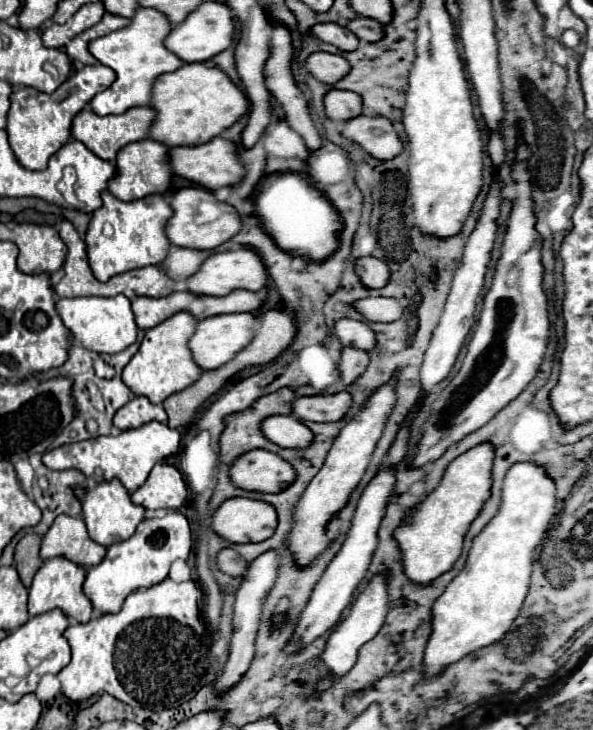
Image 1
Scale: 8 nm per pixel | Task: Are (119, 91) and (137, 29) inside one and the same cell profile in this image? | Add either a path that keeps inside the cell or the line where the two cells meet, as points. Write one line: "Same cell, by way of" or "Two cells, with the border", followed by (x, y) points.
Same cell, by way of (120, 82), (122, 75)

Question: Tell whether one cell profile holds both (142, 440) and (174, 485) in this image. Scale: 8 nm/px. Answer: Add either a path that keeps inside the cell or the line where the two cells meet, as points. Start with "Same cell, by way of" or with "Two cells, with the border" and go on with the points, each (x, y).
Two cells, with the border (130, 493), (140, 488), (146, 482), (152, 468), (157, 463), (168, 461)

